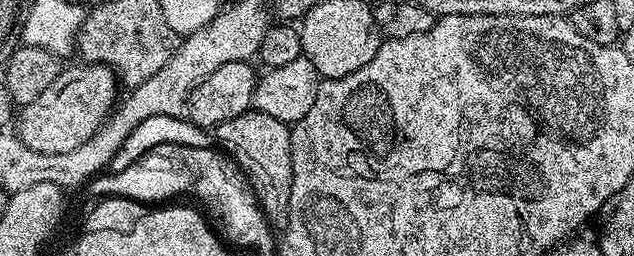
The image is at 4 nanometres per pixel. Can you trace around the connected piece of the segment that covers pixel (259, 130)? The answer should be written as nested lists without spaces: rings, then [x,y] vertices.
[[[254,111],[237,115],[237,119],[225,119],[225,123],[215,126],[213,130],[214,140],[219,145],[223,144],[251,176],[249,188],[255,194],[267,224],[272,227],[286,226],[289,219],[289,195],[293,191],[291,130],[288,122]]]

